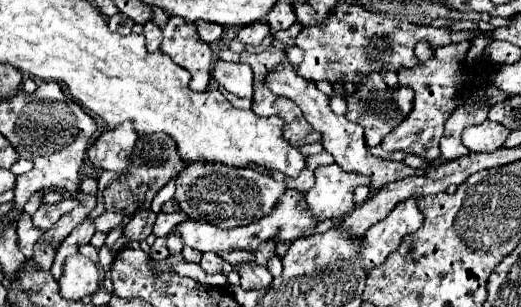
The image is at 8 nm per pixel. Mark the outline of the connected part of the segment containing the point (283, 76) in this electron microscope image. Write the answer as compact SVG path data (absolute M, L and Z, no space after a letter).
M283 64L279 66L277 70L273 70L267 78L267 88L277 94L277 96L283 96L283 98L289 98L293 100L301 110L303 110L303 116L307 118L307 122L323 134L323 146L327 152L333 154L335 162L345 170L345 172L357 172L357 174L363 174L363 176L369 176L371 184L369 188L371 190L379 190L383 188L387 182L395 182L395 180L403 180L405 176L425 176L427 168L409 168L405 166L403 162L393 162L393 160L383 160L383 158L375 158L367 144L365 144L365 134L363 134L363 128L359 124L353 124L349 122L345 116L337 116L333 114L333 110L329 108L329 98L317 90L317 86L309 80L303 80L293 68L291 64Z

